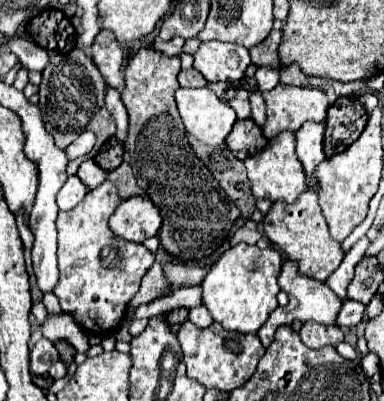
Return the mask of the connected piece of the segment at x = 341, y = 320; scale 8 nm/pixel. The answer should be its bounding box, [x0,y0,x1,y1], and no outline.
[338,301,364,327]

